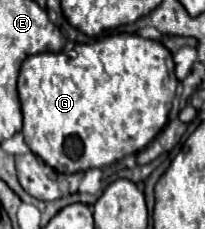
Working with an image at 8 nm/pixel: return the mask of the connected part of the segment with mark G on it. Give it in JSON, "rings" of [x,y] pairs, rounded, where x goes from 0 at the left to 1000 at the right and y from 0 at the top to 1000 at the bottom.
{"rings":[[[615,140],[498,157],[449,192],[371,192],[361,245],[312,227],[137,245],[88,341],[117,611],[176,681],[302,760],[527,725],[624,672],[663,672],[761,603],[820,533],[868,384],[849,297],[839,236],[780,183]]]}

